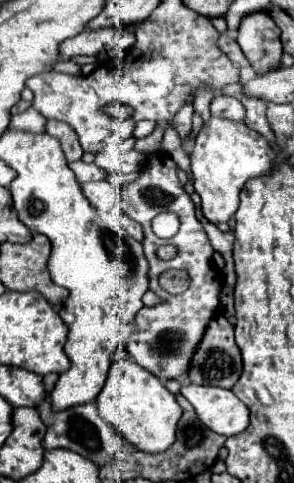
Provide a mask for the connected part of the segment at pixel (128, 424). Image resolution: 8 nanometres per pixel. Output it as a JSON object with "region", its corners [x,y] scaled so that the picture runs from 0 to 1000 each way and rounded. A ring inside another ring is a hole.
{"region":[[[408,745],[374,754],[367,787],[327,824],[327,845],[361,874],[401,886],[429,915],[503,940],[558,936],[592,919],[599,882],[619,861],[592,816],[551,795],[551,787],[497,770],[456,745]]]}

